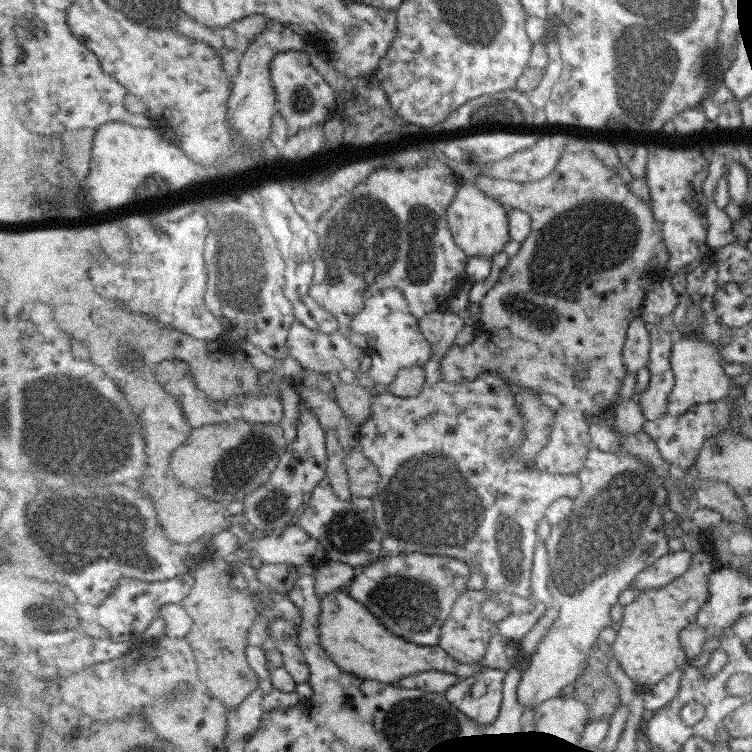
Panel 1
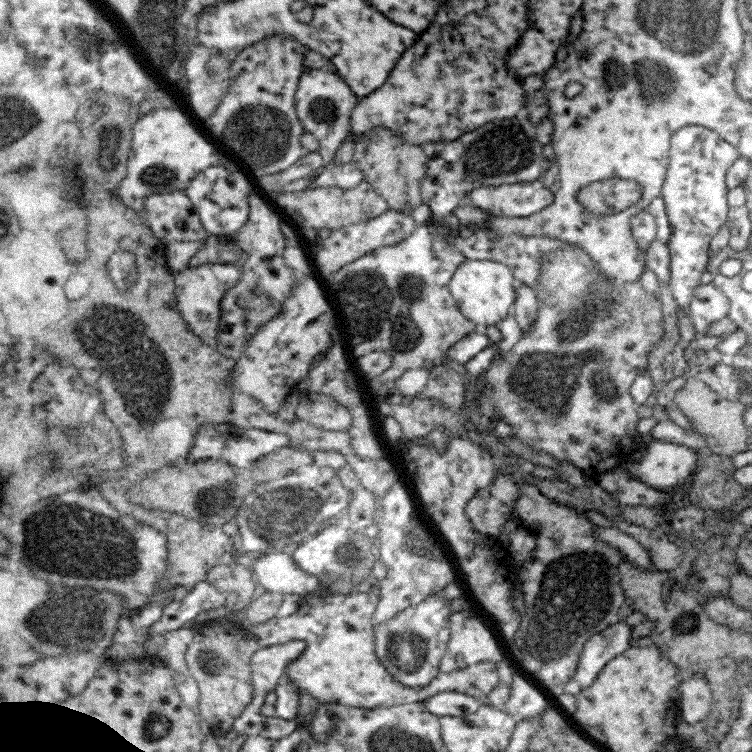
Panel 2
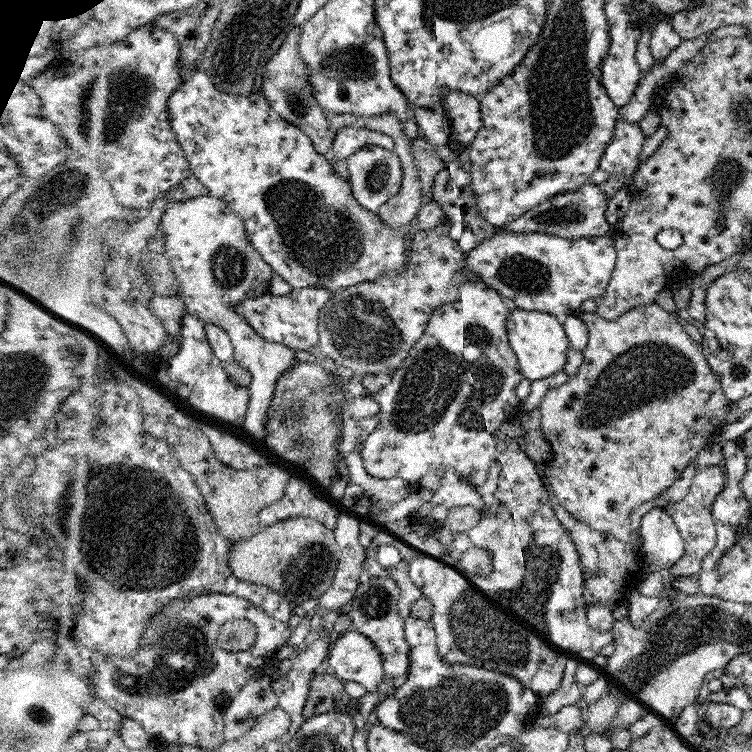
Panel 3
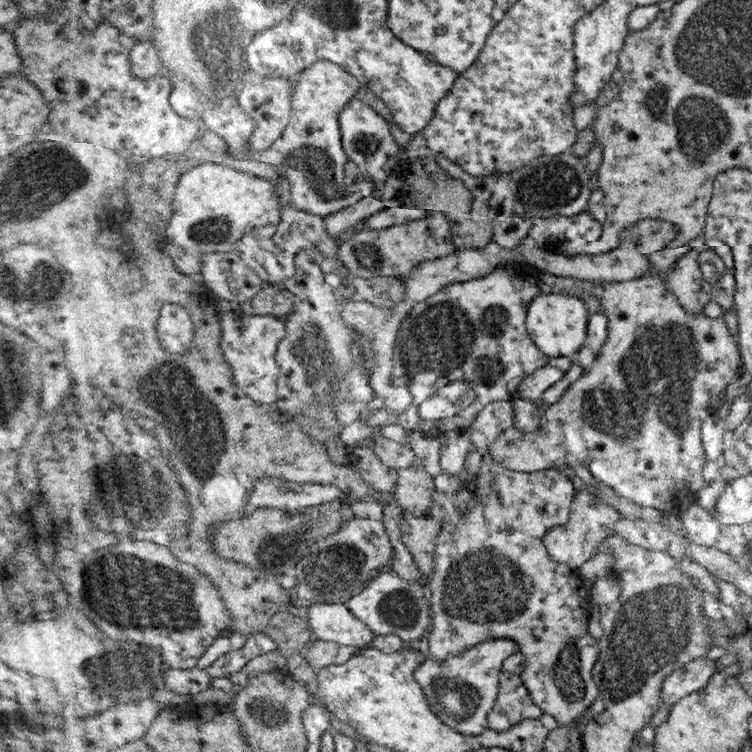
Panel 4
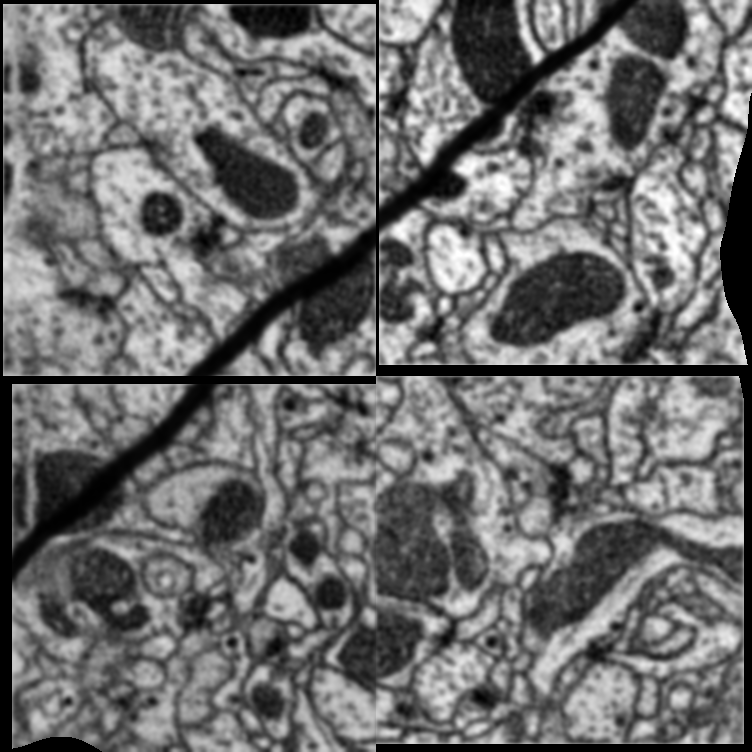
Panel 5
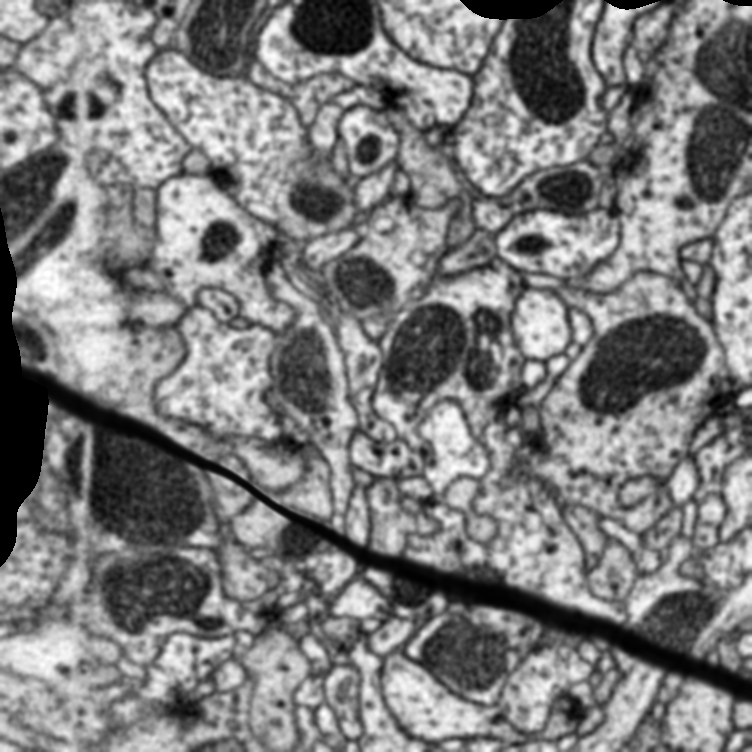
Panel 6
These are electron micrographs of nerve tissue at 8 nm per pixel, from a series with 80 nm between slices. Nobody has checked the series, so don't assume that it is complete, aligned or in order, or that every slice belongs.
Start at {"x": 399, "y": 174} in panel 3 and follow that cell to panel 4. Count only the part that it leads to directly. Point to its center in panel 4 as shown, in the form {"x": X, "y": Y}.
{"x": 366, "y": 137}

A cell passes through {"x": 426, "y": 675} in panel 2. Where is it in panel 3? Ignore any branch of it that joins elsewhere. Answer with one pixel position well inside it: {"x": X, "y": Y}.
{"x": 467, "y": 711}

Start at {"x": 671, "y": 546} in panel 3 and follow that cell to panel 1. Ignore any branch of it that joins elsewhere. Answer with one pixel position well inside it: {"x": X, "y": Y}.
{"x": 637, "y": 349}

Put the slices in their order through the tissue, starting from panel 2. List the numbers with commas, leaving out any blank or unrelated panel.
2, 4, 1, 6, 5, 3

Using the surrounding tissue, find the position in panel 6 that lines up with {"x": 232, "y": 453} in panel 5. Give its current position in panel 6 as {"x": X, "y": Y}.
{"x": 308, "y": 496}

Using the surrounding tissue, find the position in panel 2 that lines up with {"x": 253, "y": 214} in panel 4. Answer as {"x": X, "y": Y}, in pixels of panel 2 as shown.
{"x": 207, "y": 158}

